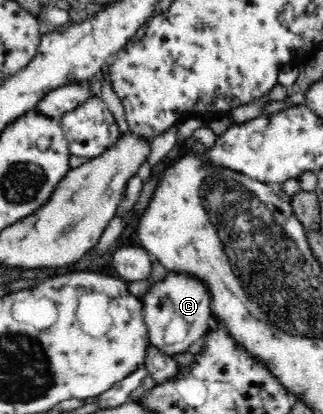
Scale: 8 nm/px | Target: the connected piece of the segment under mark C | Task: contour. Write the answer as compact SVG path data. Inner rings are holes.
M167 272L161 281L152 281L149 292L142 296L145 323L149 329L150 344L161 353L173 357L189 353L189 348L208 332L211 326L210 294L207 289L187 276Z

